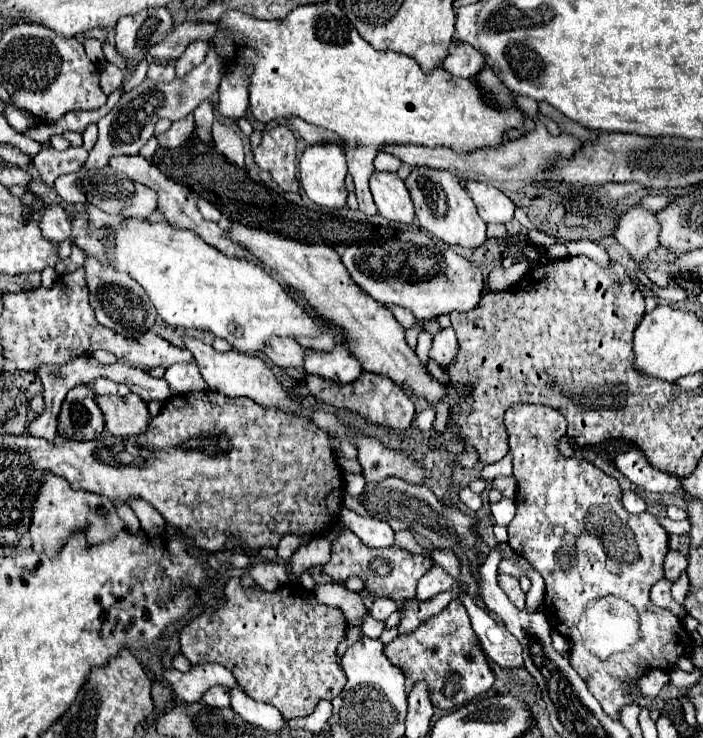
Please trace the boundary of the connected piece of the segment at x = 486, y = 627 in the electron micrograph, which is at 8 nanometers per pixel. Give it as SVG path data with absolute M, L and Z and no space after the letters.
M463 594L459 600L463 602L463 606L471 616L473 630L479 636L485 654L501 668L521 668L523 666L521 644L505 628L505 624L493 620L493 616L487 610L479 608L469 594Z

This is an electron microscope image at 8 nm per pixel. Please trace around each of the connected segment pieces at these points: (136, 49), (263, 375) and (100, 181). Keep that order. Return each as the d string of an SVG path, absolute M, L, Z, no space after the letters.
M147 8L133 16L121 16L115 26L115 44L127 66L139 64L147 48L163 40L173 20L167 8Z
M185 333L185 348L189 348L195 354L199 372L203 376L203 380L207 382L209 390L217 390L223 392L227 396L247 396L251 400L255 400L257 404L263 406L271 406L271 408L283 408L283 410L297 410L299 404L289 398L289 392L281 386L281 382L277 380L277 376L273 374L273 370L257 356L247 356L241 354L237 350L229 350L229 352L215 352L211 346L203 344L201 340L193 338L193 336Z
M101 168L101 170L79 170L71 174L63 174L55 180L57 194L69 202L69 204L93 204L99 210L107 214L121 214L121 216L135 216L135 218L147 218L157 208L157 192L135 184L133 180L125 178L123 174L115 172L113 168Z

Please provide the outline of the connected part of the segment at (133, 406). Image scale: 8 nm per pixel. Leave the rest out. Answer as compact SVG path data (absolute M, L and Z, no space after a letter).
M129 394L125 398L95 396L95 402L103 412L107 430L113 436L137 436L149 424L147 404L135 394Z

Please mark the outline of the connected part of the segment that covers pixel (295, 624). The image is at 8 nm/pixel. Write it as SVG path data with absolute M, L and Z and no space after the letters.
M233 576L233 578L227 580L227 584L225 584L225 588L223 588L223 598L221 598L221 600L223 600L223 604L221 604L215 612L205 610L205 612L199 614L195 620L191 620L187 626L183 626L183 630L181 630L181 654L183 654L185 658L189 658L191 664L197 666L197 664L211 664L211 662L215 662L215 664L225 666L227 670L233 672L233 676L235 676L239 688L241 688L251 700L257 700L257 702L265 702L265 704L275 706L285 720L309 716L309 714L315 710L315 706L319 704L319 700L323 700L323 698L325 698L325 700L333 700L333 698L343 690L343 686L345 686L347 680L345 680L345 674L339 670L339 666L335 666L335 650L337 650L339 642L345 638L347 620L345 620L345 616L343 616L343 612L341 612L339 608L331 608L331 606L319 604L319 602L315 600L313 592L307 592L305 588L299 588L299 584L285 584L283 588L277 588L275 592L265 592L265 590L259 590L259 588L243 588L239 576Z

